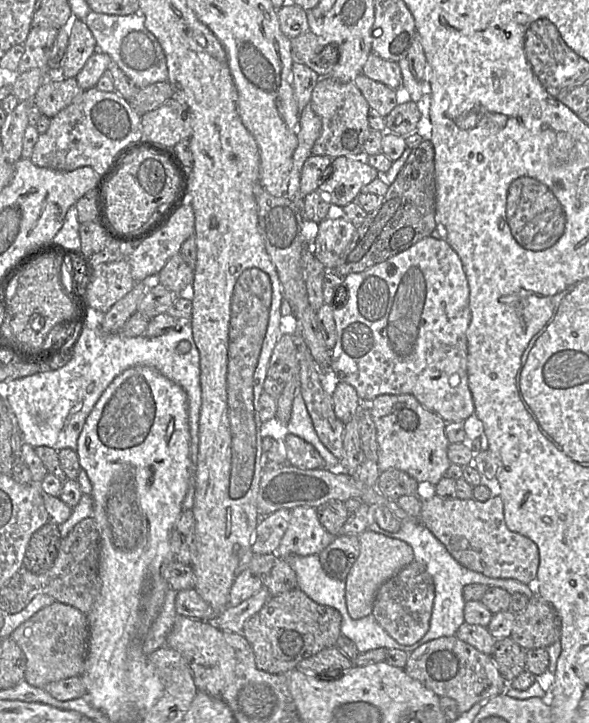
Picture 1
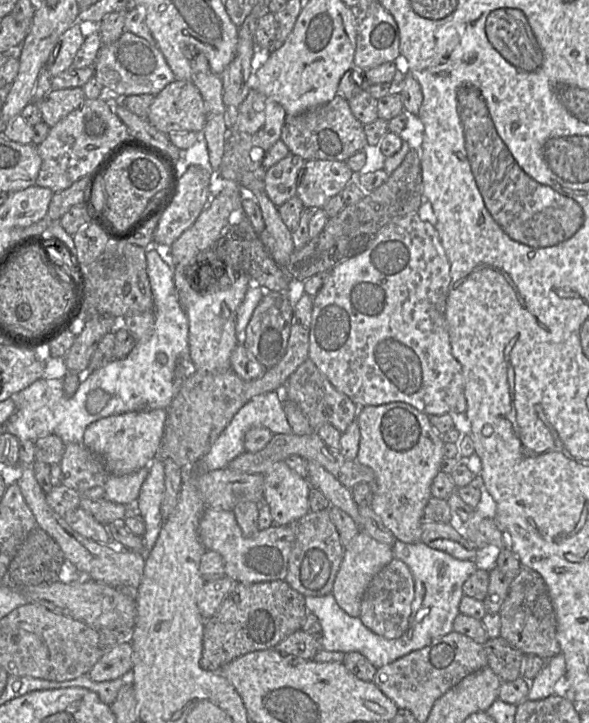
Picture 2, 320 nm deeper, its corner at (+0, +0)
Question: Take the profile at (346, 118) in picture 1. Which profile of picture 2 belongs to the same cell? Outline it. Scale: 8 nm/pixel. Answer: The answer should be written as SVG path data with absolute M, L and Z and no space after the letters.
M336 94L328 103L298 115L287 115L280 139L291 154L307 160L346 161L367 145L364 125L353 115L348 101Z

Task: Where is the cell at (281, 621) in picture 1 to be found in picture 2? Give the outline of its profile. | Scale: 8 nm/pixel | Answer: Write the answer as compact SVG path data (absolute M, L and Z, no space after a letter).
M285 580L237 583L217 612L205 620L201 668L219 672L223 666L242 655L259 650L274 649L287 636L301 629L308 613L305 597L294 590Z

